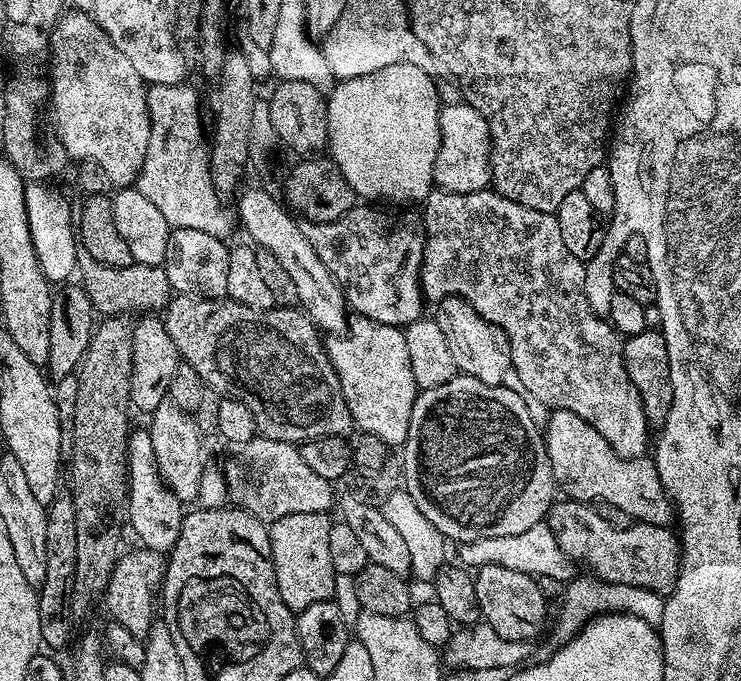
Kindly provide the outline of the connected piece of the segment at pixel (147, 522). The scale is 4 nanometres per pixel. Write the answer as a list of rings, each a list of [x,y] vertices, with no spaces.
[[[147,427],[133,431],[128,438],[126,457],[126,524],[145,548],[161,554],[171,553],[182,530],[185,505],[173,496],[160,477],[158,462],[154,458],[154,442],[150,442]]]

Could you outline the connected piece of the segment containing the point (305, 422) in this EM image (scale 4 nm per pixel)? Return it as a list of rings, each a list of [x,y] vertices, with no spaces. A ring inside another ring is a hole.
[[[183,294],[171,298],[162,319],[170,338],[174,338],[181,361],[194,366],[205,385],[222,398],[244,401],[250,414],[254,414],[256,431],[263,439],[285,440],[299,446],[306,440],[323,436],[352,436],[352,415],[346,406],[336,367],[330,362],[321,333],[299,307],[277,306],[259,312],[234,299],[213,303]]]

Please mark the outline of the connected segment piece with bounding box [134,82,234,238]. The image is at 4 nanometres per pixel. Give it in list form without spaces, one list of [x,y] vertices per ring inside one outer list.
[[[154,84],[147,89],[150,142],[134,187],[150,198],[169,228],[202,230],[211,236],[228,238],[232,224],[234,228],[234,216],[220,205],[221,193],[212,184],[210,148],[200,125],[200,96],[190,84]]]

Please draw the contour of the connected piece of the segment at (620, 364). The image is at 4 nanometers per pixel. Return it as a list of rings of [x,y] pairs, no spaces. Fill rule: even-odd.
[[[443,190],[429,192],[422,201],[424,208],[424,257],[420,267],[420,290],[428,302],[439,302],[457,296],[466,301],[486,322],[498,326],[510,342],[511,371],[518,374],[524,392],[538,398],[549,409],[570,410],[578,414],[618,454],[627,460],[638,460],[649,451],[648,427],[642,400],[624,365],[622,337],[607,319],[596,316],[583,290],[585,261],[574,258],[562,242],[555,215],[530,210],[495,190],[474,194],[454,194]]]

